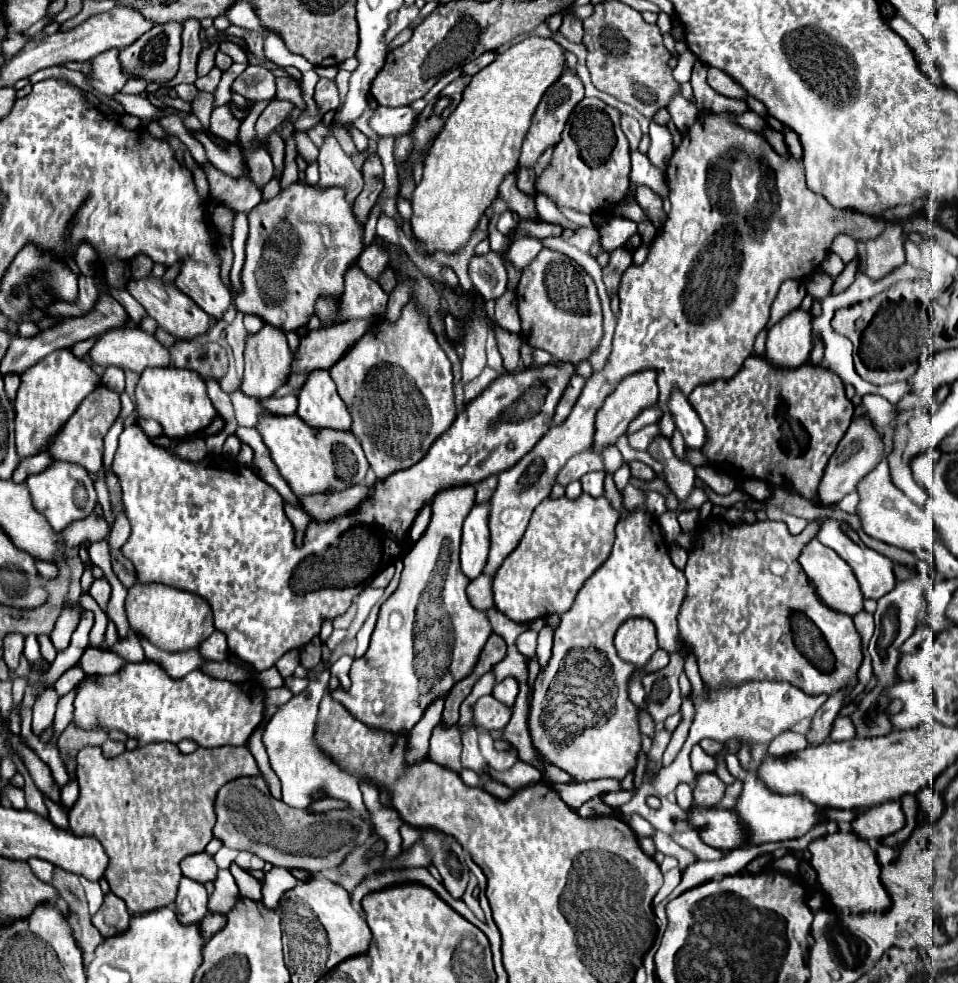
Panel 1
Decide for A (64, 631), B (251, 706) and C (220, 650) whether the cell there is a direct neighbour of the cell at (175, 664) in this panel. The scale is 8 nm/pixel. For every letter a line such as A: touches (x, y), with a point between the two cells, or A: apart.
A: apart
B: touches (169, 673)
C: touches (203, 654)

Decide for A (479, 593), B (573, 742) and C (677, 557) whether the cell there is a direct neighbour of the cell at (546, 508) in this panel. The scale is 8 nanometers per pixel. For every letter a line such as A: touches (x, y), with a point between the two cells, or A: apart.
A: touches (492, 592)
B: touches (594, 571)
C: apart

